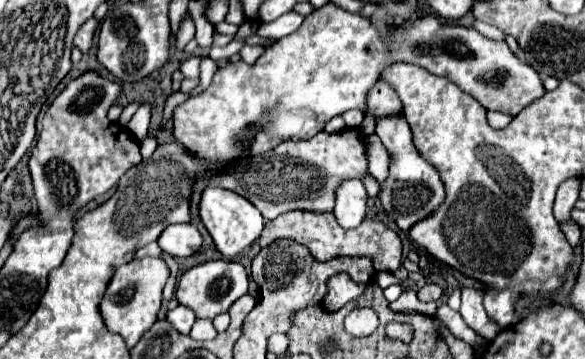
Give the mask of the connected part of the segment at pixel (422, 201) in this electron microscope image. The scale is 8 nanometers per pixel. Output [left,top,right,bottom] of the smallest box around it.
[375,117,445,231]

